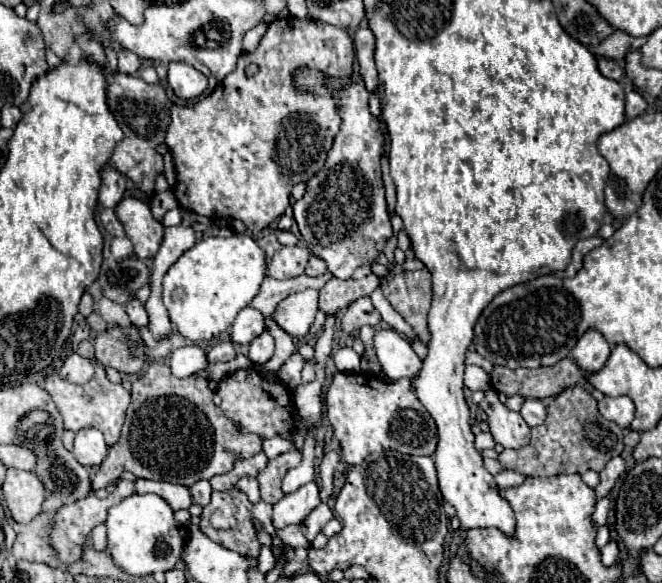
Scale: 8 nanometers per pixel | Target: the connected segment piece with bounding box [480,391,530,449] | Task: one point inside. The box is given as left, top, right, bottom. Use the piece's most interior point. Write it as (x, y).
(508, 428)

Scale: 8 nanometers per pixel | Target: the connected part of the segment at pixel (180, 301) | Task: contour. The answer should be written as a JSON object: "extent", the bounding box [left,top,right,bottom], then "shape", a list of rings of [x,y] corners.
{"extent":[164,233,266,341],"shape":[[[236,233],[228,239],[224,237],[202,239],[192,249],[184,251],[182,257],[164,275],[164,305],[168,309],[170,321],[176,325],[178,333],[182,333],[190,341],[206,341],[218,337],[232,325],[238,311],[244,309],[258,293],[260,283],[264,279],[264,271],[266,271],[264,251],[256,245],[252,237]]]}

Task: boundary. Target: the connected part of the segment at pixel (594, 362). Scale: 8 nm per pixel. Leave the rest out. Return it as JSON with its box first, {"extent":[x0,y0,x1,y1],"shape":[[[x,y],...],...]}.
{"extent":[572,329,612,375],"shape":[[[590,329],[580,337],[576,347],[572,349],[572,359],[584,373],[592,375],[606,365],[610,351],[612,349],[610,349],[608,341],[598,331]]]}

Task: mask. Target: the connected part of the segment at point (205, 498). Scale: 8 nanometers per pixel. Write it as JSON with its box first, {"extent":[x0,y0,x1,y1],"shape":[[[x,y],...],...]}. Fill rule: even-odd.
{"extent":[190,481,212,507],"shape":[[[198,481],[196,485],[190,487],[190,493],[192,493],[192,501],[200,507],[206,507],[210,503],[210,493],[212,493],[212,487],[208,481]]]}

